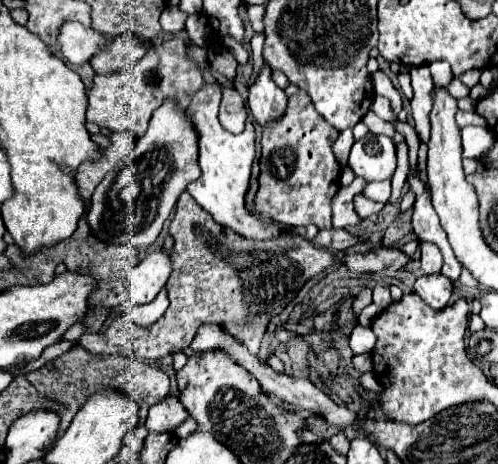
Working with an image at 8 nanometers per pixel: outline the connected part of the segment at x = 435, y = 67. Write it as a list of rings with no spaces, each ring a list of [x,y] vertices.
[[[430,62],[426,64],[430,68],[430,74],[434,78],[434,84],[438,86],[448,86],[450,80],[452,80],[452,72],[450,72],[450,66],[446,62]]]

